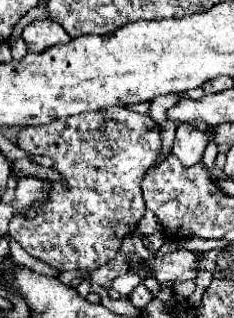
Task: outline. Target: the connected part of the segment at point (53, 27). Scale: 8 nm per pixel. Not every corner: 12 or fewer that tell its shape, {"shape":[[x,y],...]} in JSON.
{"shape":[[52,19],[30,23],[22,39],[40,53],[68,43],[70,35]]}

